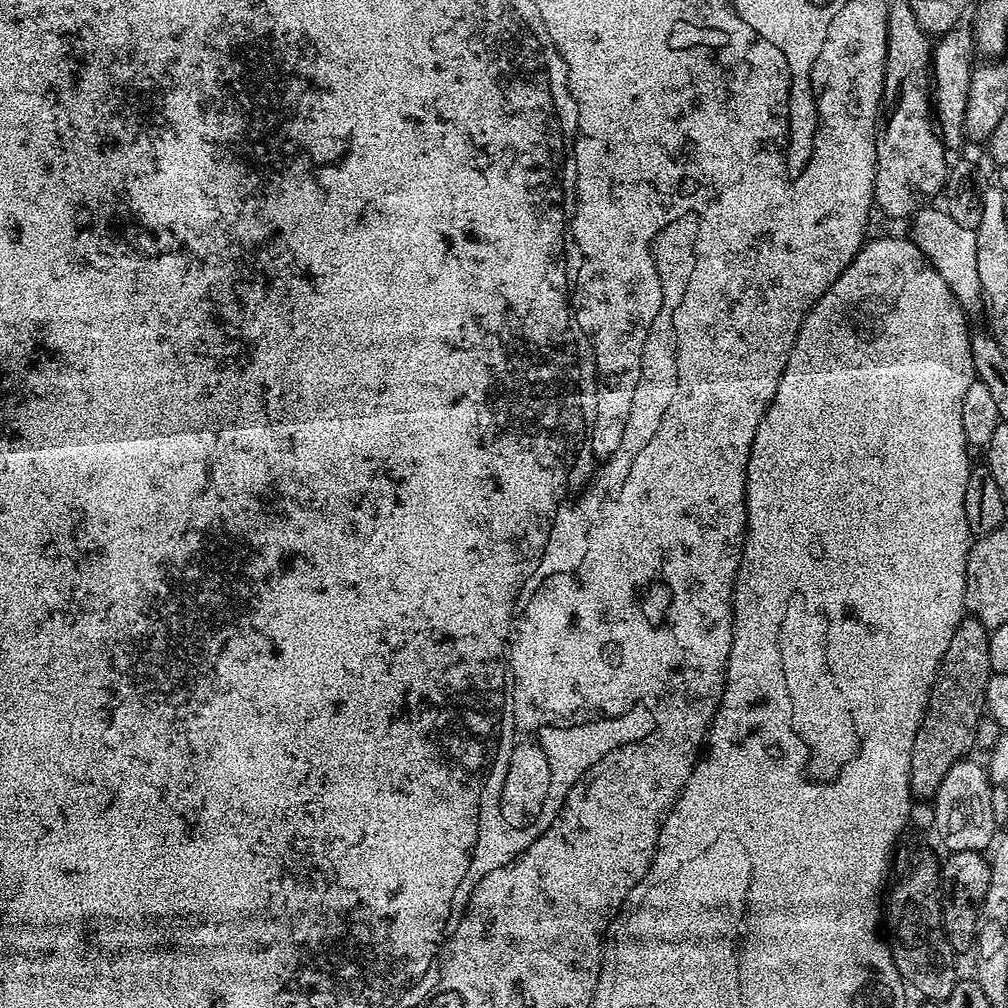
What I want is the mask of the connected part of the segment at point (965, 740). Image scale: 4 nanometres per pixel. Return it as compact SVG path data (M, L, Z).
M965 618L954 630L954 638L950 638L950 646L946 646L946 654L940 659L940 669L936 671L936 680L932 683L932 693L928 696L928 709L920 723L918 734L914 738L914 750L910 754L910 786L913 797L927 796L932 798L942 784L943 778L950 768L969 755L968 747L974 744L973 737L968 736L968 716L976 720L985 715L984 695L988 685L988 677L992 675L990 666L990 650L988 649L989 629L975 618Z

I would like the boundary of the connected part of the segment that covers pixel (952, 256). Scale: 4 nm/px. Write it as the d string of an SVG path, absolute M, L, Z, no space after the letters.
M925 206L916 213L910 239L919 246L925 258L932 263L934 270L942 274L944 287L952 291L952 298L965 313L976 312L982 308L977 258L975 258L975 236L971 228L958 226L950 214L939 207Z

